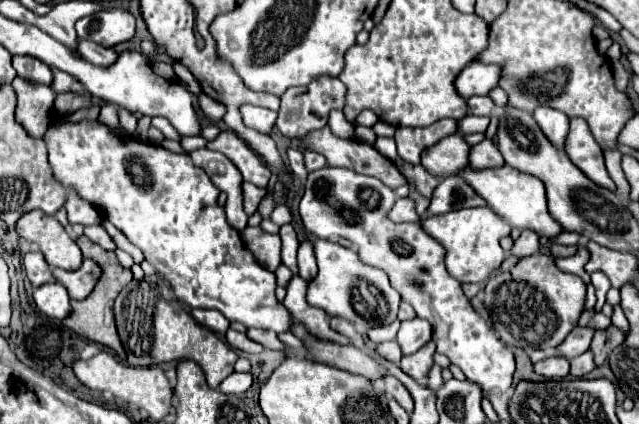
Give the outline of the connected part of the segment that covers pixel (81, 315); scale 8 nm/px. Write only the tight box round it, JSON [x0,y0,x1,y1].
[64,236,132,360]

